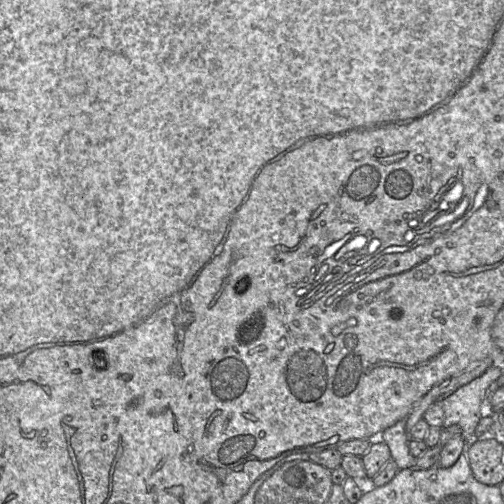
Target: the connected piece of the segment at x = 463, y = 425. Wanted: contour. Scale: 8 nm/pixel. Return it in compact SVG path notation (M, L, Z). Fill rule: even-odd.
M491 366L481 376L461 386L440 403L436 403L444 410L442 427L458 425L467 444L475 440L475 430L484 416L485 403L491 395L491 386L502 373L500 368Z

